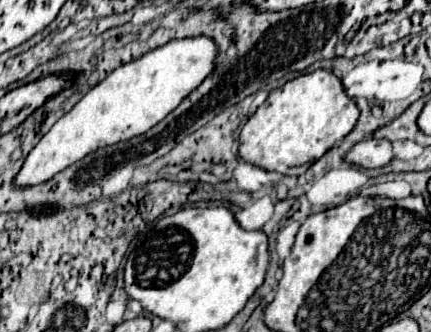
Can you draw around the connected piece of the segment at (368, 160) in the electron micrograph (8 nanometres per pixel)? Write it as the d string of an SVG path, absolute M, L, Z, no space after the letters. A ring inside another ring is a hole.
M365 139L353 145L353 149L345 157L345 161L365 169L385 167L393 159L395 159L395 151L387 139Z

